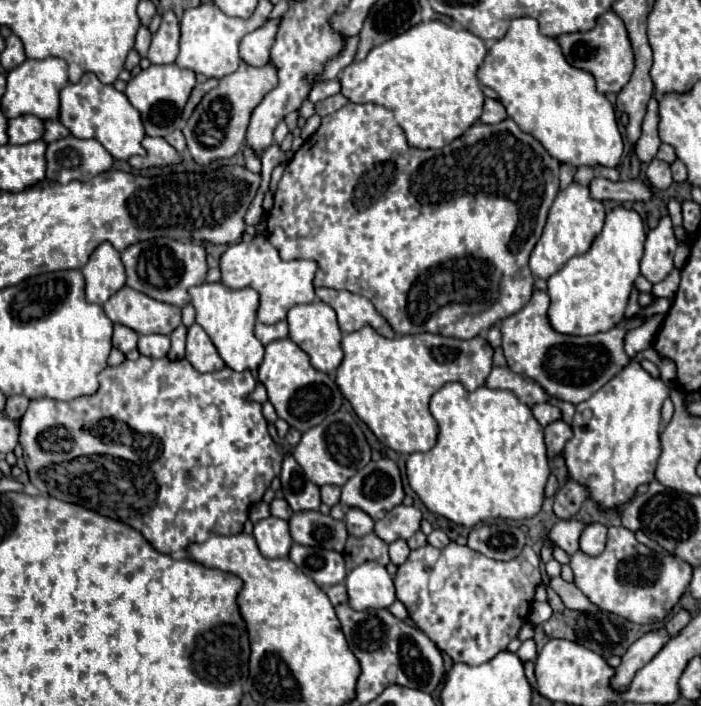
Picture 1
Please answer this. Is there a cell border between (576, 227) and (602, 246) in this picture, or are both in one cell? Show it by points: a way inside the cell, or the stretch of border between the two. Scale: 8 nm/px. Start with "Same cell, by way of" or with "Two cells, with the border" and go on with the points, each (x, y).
Two cells, with the border (547, 281), (573, 256), (584, 254), (591, 247), (595, 236), (603, 229), (606, 214)

